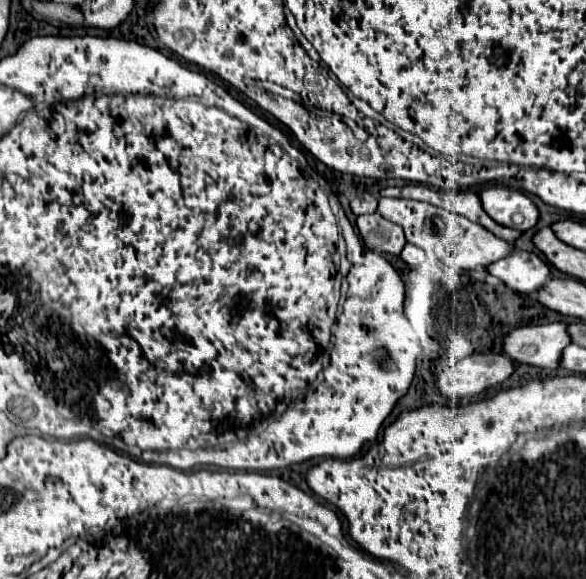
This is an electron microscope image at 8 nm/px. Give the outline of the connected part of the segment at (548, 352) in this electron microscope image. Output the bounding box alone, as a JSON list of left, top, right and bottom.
[502,323,570,369]

